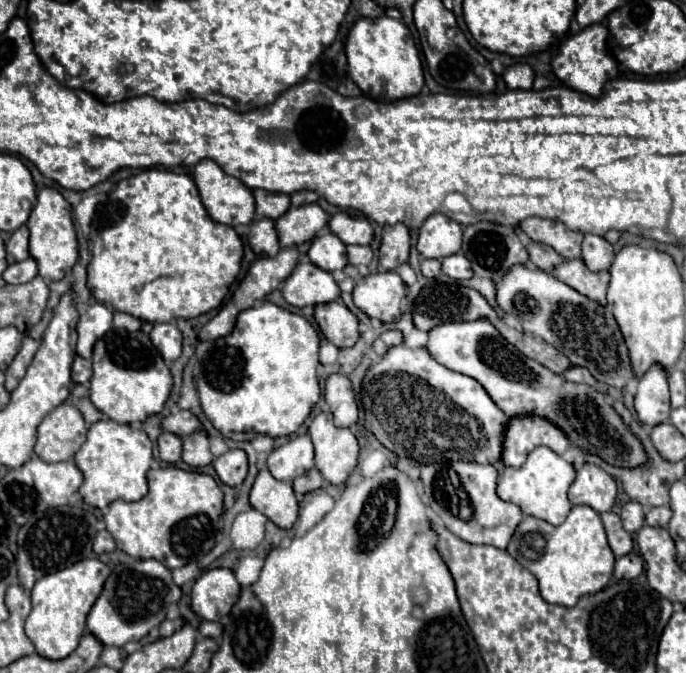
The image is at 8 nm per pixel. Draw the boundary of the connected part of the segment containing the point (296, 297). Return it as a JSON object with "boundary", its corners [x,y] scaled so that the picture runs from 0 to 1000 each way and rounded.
{"boundary":[[[449,389],[449,392],[434,392],[429,404],[414,416],[411,437],[420,452],[443,458],[493,446],[496,428],[481,404]]]}

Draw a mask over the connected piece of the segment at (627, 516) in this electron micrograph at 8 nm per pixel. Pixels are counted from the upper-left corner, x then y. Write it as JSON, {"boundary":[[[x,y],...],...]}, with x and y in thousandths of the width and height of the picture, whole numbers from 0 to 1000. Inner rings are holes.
{"boundary":[[[915,746],[907,752],[907,782],[913,790],[924,793],[939,782],[939,761],[936,761],[936,749],[930,746]]]}

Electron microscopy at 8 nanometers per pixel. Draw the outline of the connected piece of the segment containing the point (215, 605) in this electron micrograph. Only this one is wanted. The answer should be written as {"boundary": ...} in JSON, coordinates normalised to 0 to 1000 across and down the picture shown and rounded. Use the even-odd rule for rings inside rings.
{"boundary":[[[312,844],[297,850],[280,874],[280,906],[297,921],[315,921],[335,912],[341,895],[347,895],[350,868],[338,847]]]}

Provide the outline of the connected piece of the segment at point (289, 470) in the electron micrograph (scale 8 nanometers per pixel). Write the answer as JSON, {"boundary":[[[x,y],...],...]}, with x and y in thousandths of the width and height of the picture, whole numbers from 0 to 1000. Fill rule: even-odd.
{"boundary":[[[431,648],[391,678],[391,698],[402,713],[426,716],[429,710],[434,710],[434,704],[446,704],[446,698],[455,698],[455,695],[458,695],[458,663],[449,648]]]}

